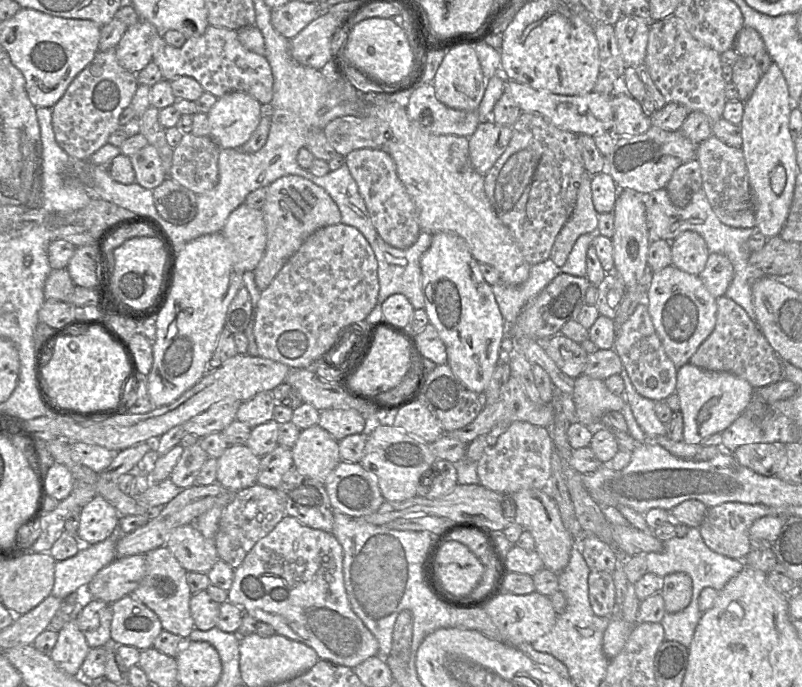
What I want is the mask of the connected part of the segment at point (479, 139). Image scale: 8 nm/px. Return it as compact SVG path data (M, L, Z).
M491 119L480 122L475 132L468 137L473 169L485 176L506 150L511 136L512 126L499 125Z

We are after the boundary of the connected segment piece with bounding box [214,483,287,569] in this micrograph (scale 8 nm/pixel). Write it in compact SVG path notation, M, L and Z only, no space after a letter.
M257 483L235 493L231 502L224 507L214 538L219 559L236 569L254 545L267 536L285 516L284 500L274 488Z

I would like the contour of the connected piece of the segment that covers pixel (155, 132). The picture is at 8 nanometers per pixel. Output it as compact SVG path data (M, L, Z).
M150 106L140 117L140 133L147 139L148 144L154 146L159 153L164 170L169 176L173 148L166 140L166 129L159 123L159 109Z

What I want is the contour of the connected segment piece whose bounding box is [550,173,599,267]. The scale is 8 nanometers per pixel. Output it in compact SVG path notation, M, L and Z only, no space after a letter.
M585 173L578 190L576 206L572 215L565 223L553 244L550 259L558 266L563 266L576 243L584 234L596 234L598 229L598 216L591 190L592 175Z

